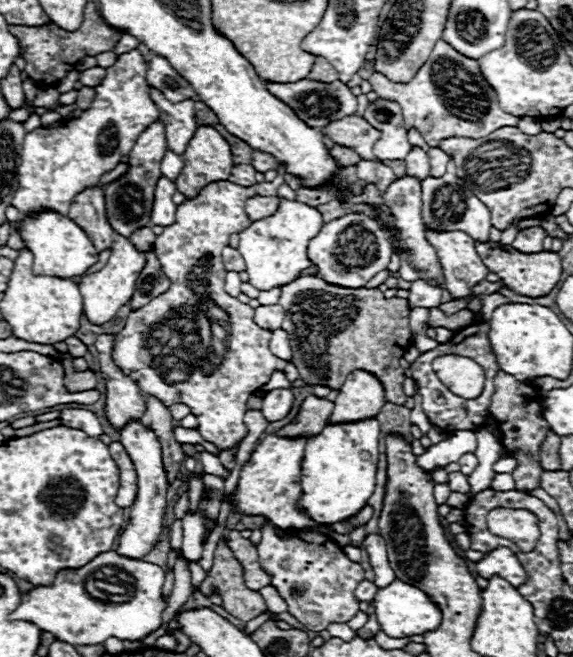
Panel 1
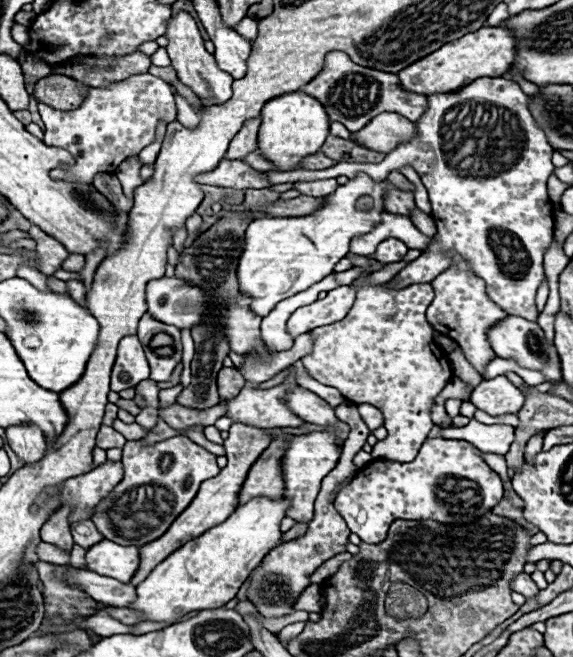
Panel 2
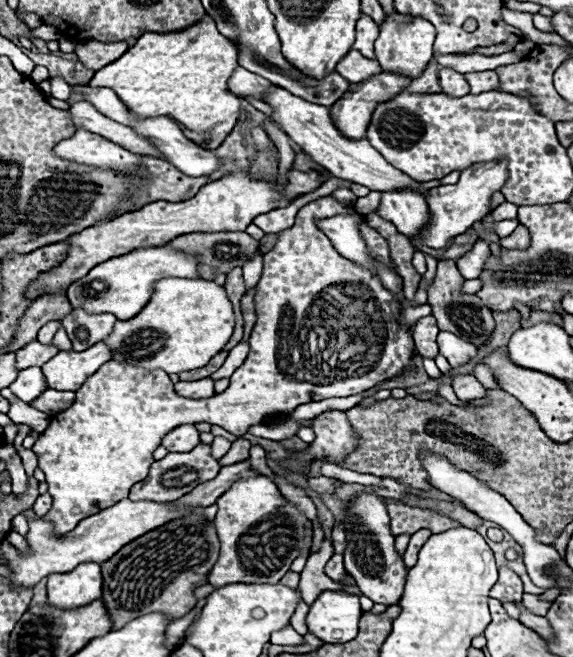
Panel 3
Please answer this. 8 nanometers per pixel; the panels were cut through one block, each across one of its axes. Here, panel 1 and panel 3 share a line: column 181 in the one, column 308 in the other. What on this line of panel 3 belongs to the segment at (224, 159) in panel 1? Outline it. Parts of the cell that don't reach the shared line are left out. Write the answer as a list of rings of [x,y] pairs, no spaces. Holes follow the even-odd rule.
[[[290,168],[288,186],[282,192],[280,186],[274,186],[274,180],[260,182],[258,178],[254,178],[252,172],[244,174],[236,170],[220,180],[208,182],[190,200],[184,200],[184,202],[158,200],[136,212],[126,212],[100,226],[90,226],[68,238],[68,250],[66,250],[64,262],[60,262],[48,272],[40,272],[38,278],[30,282],[26,290],[26,298],[34,302],[46,294],[66,292],[68,286],[76,282],[78,278],[84,278],[84,274],[88,274],[92,266],[98,266],[100,262],[106,262],[108,258],[116,258],[116,254],[126,254],[128,250],[134,250],[134,246],[160,246],[164,242],[174,240],[176,236],[190,234],[190,232],[244,232],[256,216],[288,206],[292,198],[316,190],[322,182],[324,178],[320,178],[316,172],[304,174]]]

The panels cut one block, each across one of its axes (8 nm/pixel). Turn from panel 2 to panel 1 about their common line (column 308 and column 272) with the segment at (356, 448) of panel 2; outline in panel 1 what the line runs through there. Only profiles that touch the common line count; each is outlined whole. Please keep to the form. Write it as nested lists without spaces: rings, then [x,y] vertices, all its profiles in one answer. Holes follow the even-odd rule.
[[[270,520],[264,522],[262,540],[258,544],[258,554],[260,554],[262,568],[272,574],[270,584],[286,600],[288,612],[294,618],[298,618],[308,630],[314,630],[314,632],[326,630],[326,626],[332,624],[332,622],[346,624],[350,618],[354,618],[356,612],[358,612],[358,600],[354,596],[354,590],[356,590],[358,582],[362,582],[362,578],[364,578],[364,568],[360,564],[352,562],[332,538],[328,538],[320,532],[314,532],[314,530],[286,530],[286,536],[280,538],[274,528],[276,526]]]

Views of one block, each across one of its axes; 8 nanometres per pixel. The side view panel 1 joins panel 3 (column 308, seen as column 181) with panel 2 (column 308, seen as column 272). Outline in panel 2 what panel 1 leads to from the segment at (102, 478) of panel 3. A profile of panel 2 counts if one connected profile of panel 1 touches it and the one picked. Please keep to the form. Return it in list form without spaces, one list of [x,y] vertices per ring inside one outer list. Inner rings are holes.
[[[326,178],[326,180],[302,180],[302,182],[296,182],[294,188],[300,190],[300,194],[304,196],[326,196],[326,194],[332,194],[332,190],[336,190],[338,182],[334,178]],[[364,284],[356,292],[356,300],[348,312],[348,318],[332,322],[330,326],[314,328],[310,332],[314,338],[314,350],[302,358],[308,374],[320,384],[336,388],[346,400],[354,404],[372,404],[384,414],[384,428],[388,430],[388,436],[374,446],[374,458],[400,462],[410,462],[416,458],[422,442],[434,426],[430,420],[430,406],[452,378],[446,352],[434,344],[434,328],[426,320],[426,308],[430,306],[432,298],[434,290],[430,284],[412,284],[402,290],[386,290],[384,286]]]

